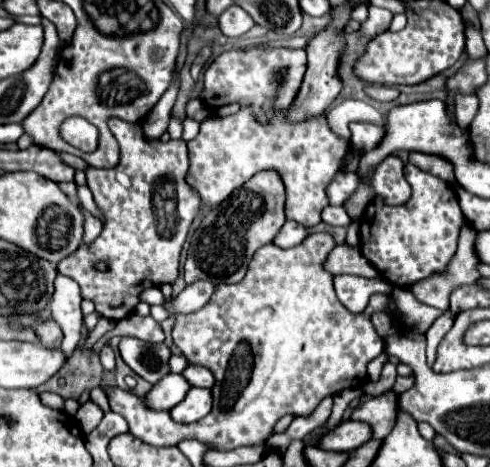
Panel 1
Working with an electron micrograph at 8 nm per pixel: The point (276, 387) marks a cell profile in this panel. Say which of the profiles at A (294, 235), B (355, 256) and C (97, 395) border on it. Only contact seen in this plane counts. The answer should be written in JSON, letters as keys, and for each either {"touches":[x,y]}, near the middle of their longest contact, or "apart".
{"A":{"touches":[290,246]},"B":{"touches":[326,260]},"C":{"touches":[107,397]}}

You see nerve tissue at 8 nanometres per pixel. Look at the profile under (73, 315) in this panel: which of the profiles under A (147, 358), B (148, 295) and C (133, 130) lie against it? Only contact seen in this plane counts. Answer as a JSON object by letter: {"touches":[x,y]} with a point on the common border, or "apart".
{"A":"apart","B":"apart","C":{"touches":[75,282]}}

